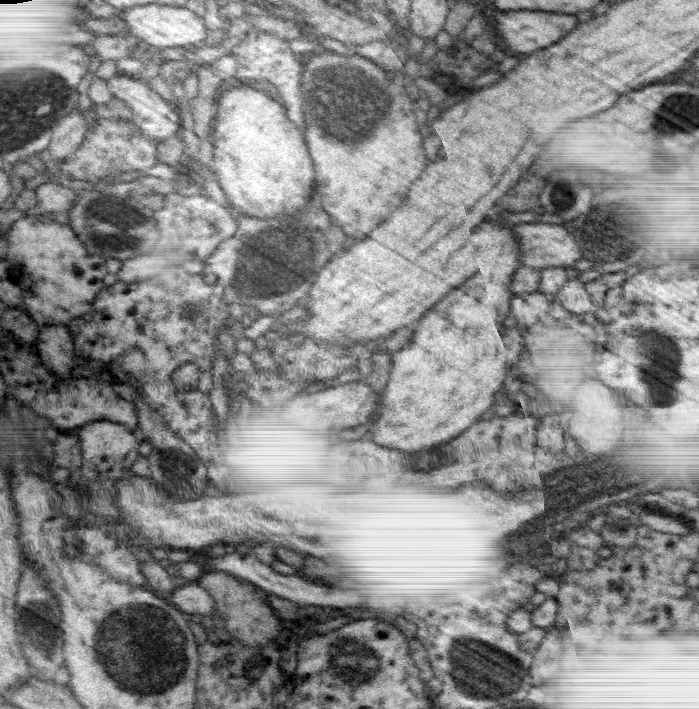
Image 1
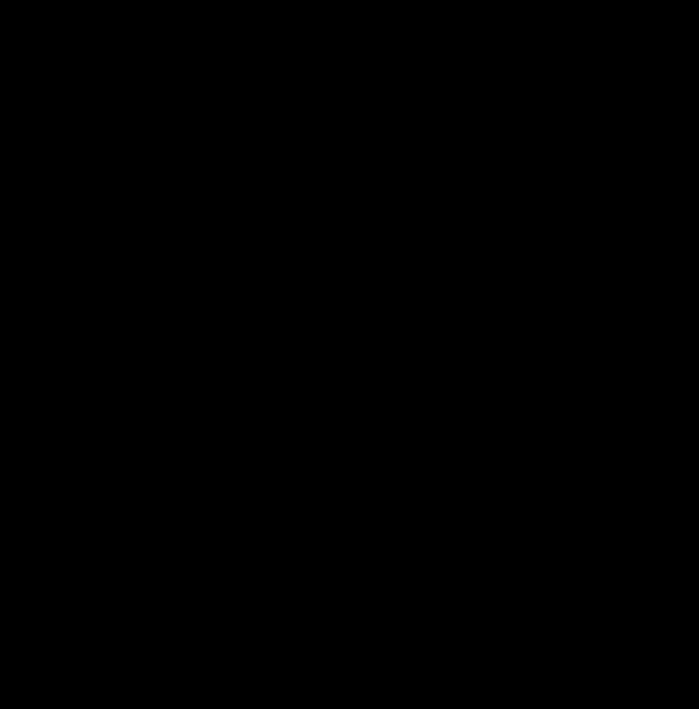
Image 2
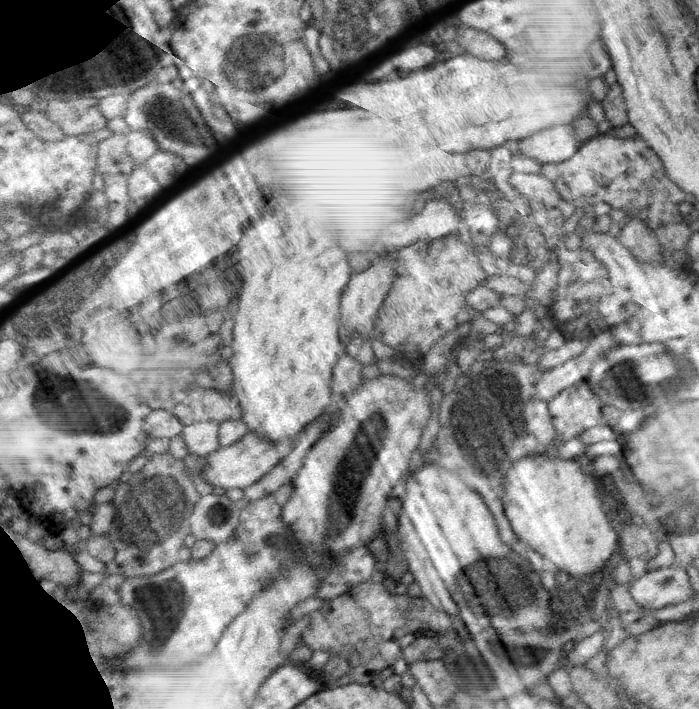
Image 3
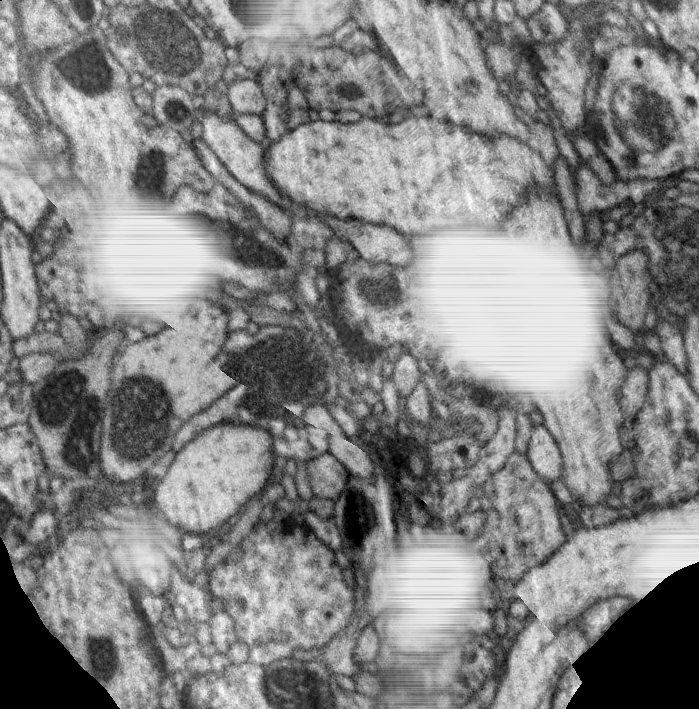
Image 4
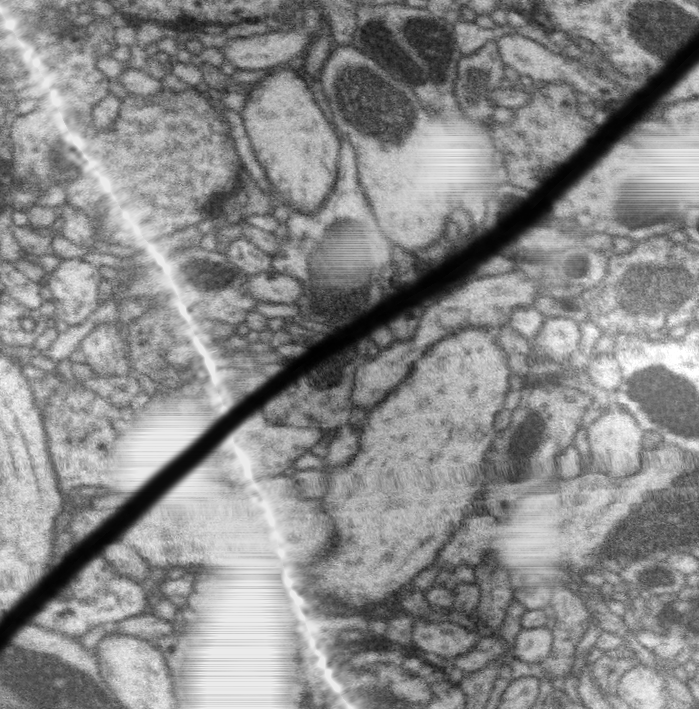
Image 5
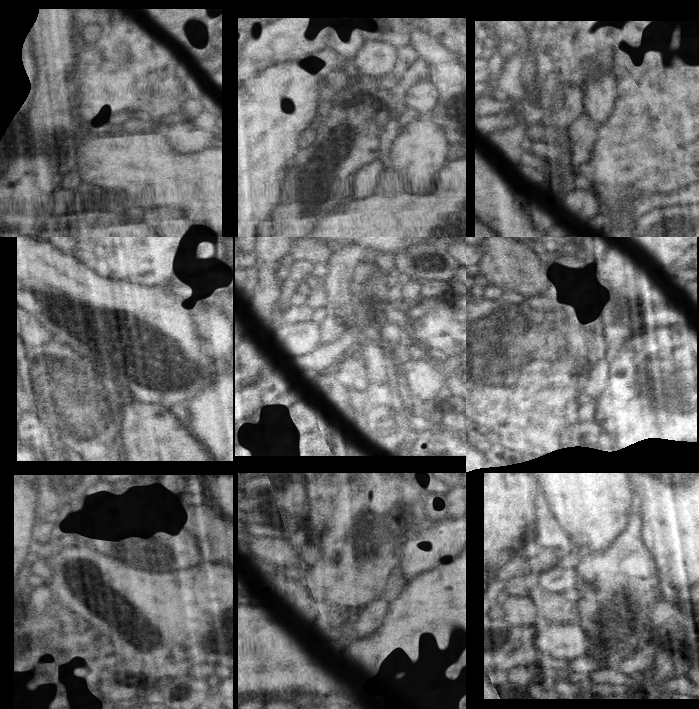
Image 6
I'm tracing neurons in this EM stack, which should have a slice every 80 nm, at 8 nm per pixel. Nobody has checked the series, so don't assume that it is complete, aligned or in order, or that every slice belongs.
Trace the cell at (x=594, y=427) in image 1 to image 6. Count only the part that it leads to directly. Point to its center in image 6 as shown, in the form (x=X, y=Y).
(x=420, y=151)

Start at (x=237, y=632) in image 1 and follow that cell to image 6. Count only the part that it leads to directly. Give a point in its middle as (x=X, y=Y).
(x=511, y=266)

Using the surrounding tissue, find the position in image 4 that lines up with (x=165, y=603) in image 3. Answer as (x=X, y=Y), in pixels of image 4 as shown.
(x=82, y=61)

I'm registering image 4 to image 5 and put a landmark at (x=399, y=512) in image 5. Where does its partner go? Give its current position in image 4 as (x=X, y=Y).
(x=474, y=175)

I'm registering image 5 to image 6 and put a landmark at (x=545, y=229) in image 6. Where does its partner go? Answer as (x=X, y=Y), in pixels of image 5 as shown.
(x=2, y=356)

